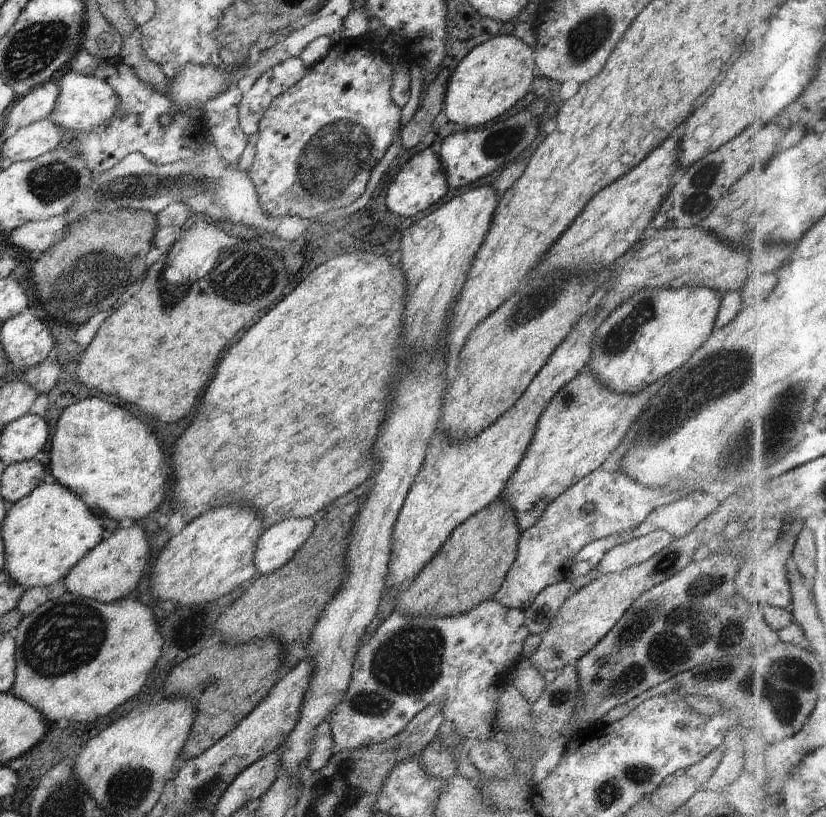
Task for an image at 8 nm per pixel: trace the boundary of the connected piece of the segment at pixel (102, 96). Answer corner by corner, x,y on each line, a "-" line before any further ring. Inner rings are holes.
68,70
56,82
58,82
59,93
46,119
51,120
63,130
68,128
68,130
78,132
82,129
98,126
109,119
118,106
117,94
102,79

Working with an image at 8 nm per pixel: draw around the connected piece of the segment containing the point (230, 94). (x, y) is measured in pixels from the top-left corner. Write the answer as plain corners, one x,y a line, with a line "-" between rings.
234,82
226,92
207,101
202,118
203,125
213,131
212,144
219,151
223,162
231,168
236,168
242,152
248,146
249,136
242,132
237,117
242,95

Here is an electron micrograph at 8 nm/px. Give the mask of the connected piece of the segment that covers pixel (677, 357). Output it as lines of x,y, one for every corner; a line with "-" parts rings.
706,287
681,289
645,289
618,305
595,332
591,360
586,367
611,391
620,394
638,394
640,391
672,374
708,340
715,328
720,294

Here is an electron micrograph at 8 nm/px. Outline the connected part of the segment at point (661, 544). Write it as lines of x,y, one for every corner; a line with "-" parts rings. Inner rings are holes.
657,530
612,547
600,559
596,570
615,573
646,562
674,540
667,530

